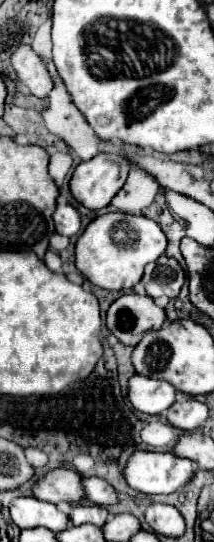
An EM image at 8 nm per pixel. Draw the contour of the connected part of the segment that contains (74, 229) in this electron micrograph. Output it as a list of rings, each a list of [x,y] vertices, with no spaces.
[[[57,205],[55,213],[53,213],[53,221],[55,221],[55,229],[61,235],[73,237],[81,231],[81,217],[79,211],[71,205]]]

